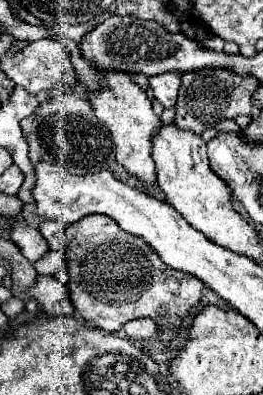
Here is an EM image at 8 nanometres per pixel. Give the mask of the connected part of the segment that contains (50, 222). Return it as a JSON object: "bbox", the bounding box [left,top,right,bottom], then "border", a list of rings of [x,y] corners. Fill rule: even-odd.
{"bbox":[39,219,67,251],"border":[[[47,219],[39,225],[41,235],[47,239],[51,251],[67,251],[67,237],[65,237],[65,223],[57,221],[57,219]]]}

